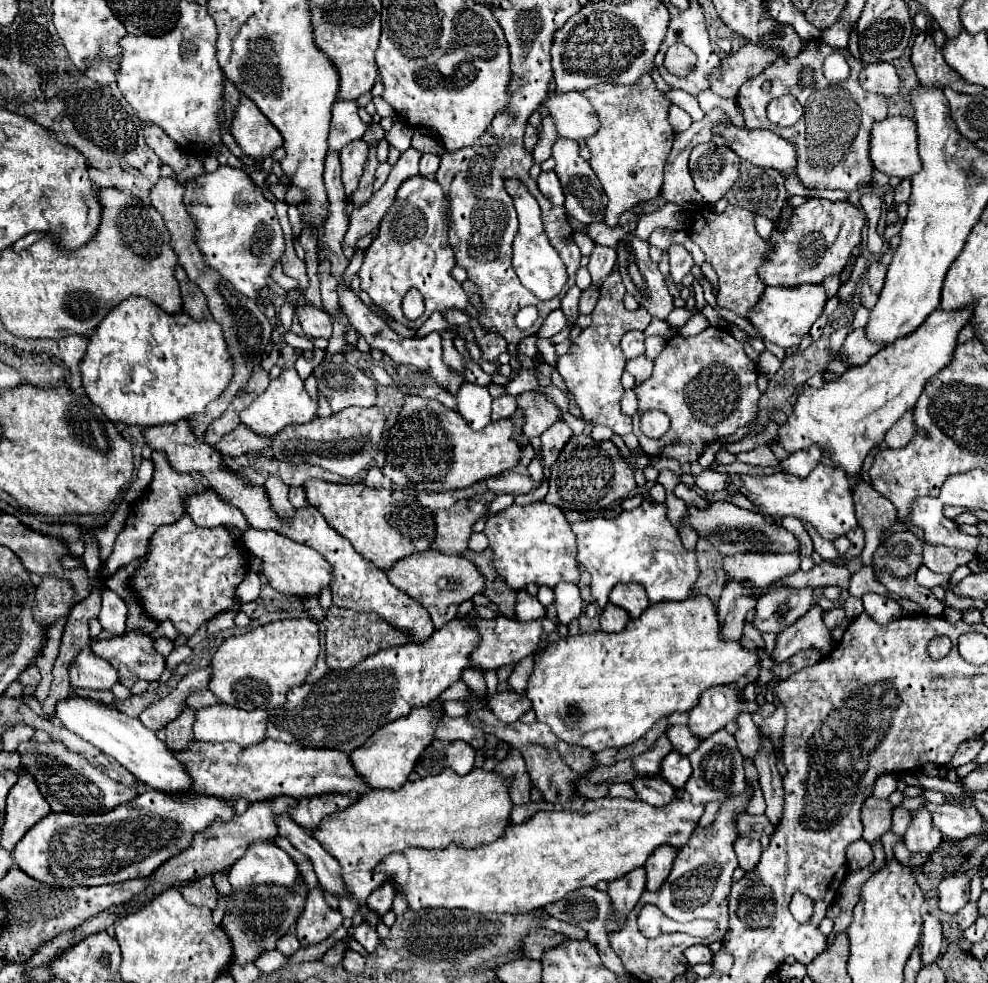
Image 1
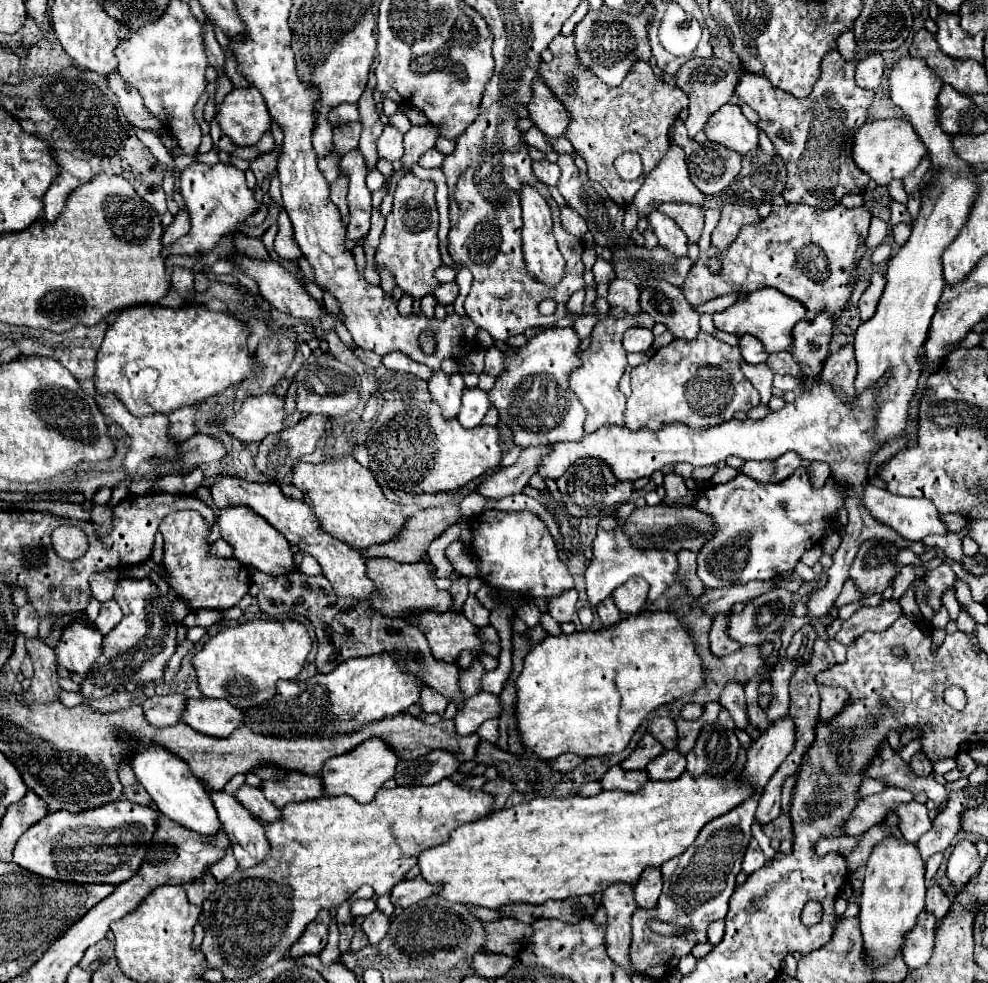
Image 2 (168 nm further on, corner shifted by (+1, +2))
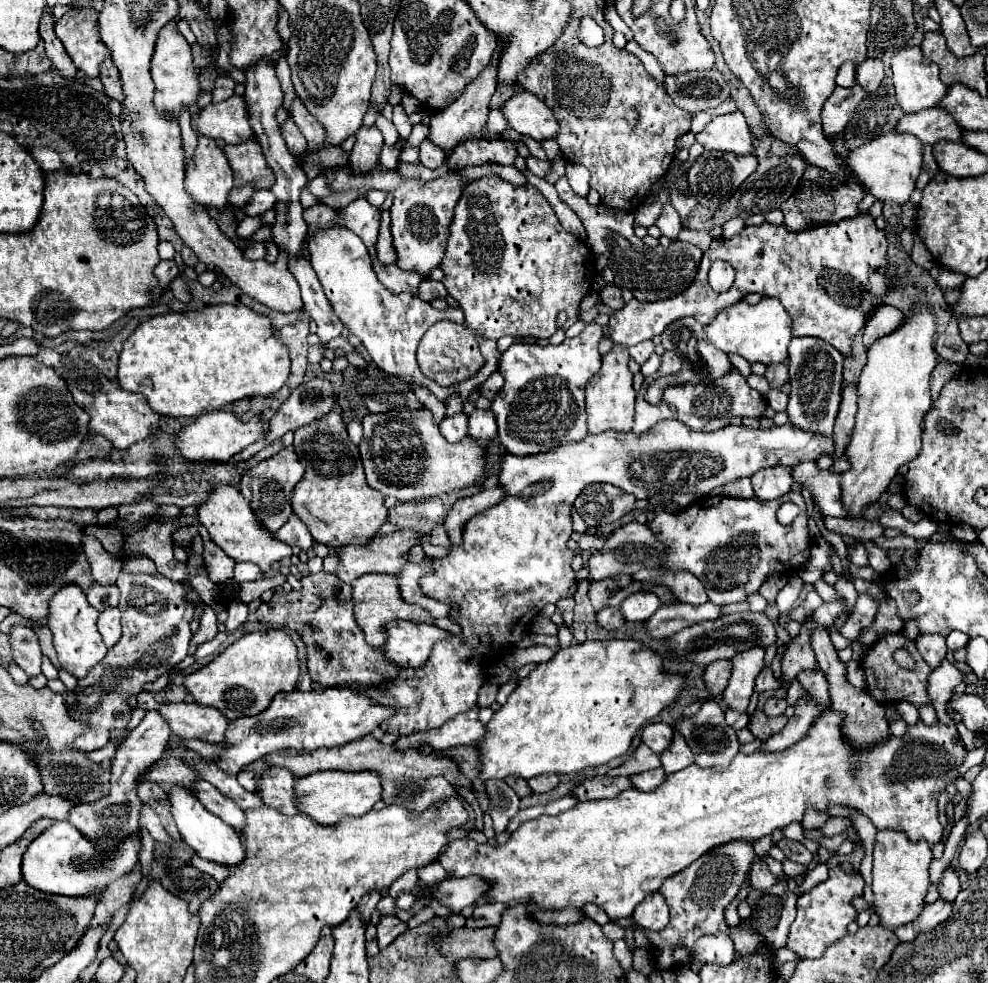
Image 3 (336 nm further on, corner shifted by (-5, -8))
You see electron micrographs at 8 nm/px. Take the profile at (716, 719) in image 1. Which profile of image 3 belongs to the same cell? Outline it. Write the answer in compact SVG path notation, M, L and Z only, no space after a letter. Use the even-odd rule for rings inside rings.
M674 731L674 741L672 741L670 749L666 749L660 755L660 761L662 761L662 767L664 767L666 773L680 771L680 769L684 769L684 767L694 763L694 753L686 745L686 739L678 731Z

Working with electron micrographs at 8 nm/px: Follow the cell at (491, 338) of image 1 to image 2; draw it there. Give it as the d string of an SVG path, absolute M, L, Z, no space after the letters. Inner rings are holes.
M496 347L486 349L486 359L484 359L484 373L496 377L496 373L500 373L500 369L504 371L504 363L502 363L502 353Z

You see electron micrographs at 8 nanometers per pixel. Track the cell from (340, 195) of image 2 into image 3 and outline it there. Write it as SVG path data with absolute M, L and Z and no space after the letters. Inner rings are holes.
M362 127L356 133L356 143L348 157L346 167L354 175L366 175L374 167L378 167L380 151L382 151L382 133L376 127Z

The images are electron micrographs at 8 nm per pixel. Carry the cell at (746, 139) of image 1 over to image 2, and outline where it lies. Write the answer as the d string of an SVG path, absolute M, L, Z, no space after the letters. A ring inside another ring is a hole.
M726 103L706 123L704 133L710 141L716 141L742 155L758 149L758 127L754 127L740 111L738 105Z

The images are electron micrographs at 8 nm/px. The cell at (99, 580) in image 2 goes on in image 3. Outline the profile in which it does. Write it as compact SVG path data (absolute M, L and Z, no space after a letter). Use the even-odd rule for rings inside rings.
M86 535L82 539L82 553L90 563L94 581L98 585L114 585L116 583L118 573L122 571L122 561L110 557L94 535Z

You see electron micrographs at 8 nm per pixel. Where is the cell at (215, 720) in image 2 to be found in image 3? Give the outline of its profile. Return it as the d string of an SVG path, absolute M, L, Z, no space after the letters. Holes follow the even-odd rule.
M170 703L162 705L158 713L168 721L172 735L184 739L202 739L208 743L224 743L228 719L212 707L198 703Z

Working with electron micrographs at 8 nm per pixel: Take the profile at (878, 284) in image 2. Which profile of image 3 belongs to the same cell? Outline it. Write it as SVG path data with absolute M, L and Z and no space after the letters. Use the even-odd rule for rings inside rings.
M880 305L872 317L868 319L866 327L864 327L864 345L872 345L874 339L888 335L892 329L896 329L902 321L902 311L890 305Z

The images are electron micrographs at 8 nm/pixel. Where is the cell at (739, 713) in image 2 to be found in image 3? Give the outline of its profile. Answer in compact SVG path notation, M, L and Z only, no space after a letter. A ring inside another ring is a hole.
M752 647L744 653L736 653L732 663L734 663L732 677L730 677L728 687L724 689L722 697L732 711L746 713L748 705L750 705L750 697L754 693L754 679L760 673L760 669L764 667L764 649Z

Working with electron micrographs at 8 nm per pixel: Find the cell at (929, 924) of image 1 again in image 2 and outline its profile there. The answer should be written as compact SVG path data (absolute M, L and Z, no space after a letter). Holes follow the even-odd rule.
M932 883L926 891L926 909L934 911L936 919L942 919L942 915L948 913L948 907L950 907L950 899L946 897L946 893L938 883Z

